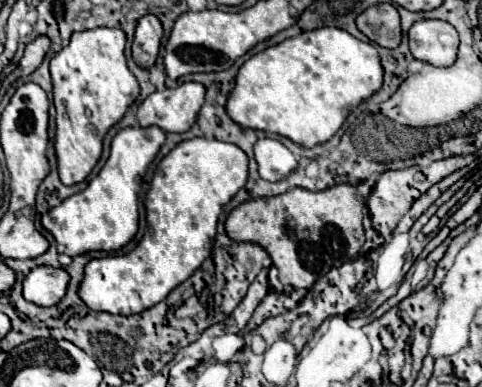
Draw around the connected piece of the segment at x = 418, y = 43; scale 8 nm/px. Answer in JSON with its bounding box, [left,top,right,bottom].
[410,20,458,66]

